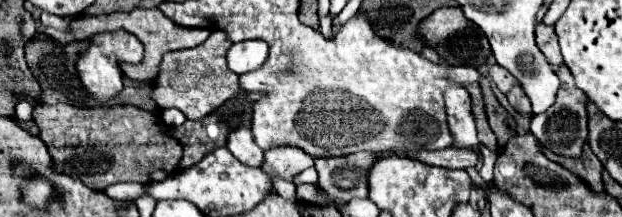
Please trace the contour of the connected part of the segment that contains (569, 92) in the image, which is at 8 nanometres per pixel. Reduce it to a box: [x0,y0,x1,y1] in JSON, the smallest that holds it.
[531,64,587,158]

